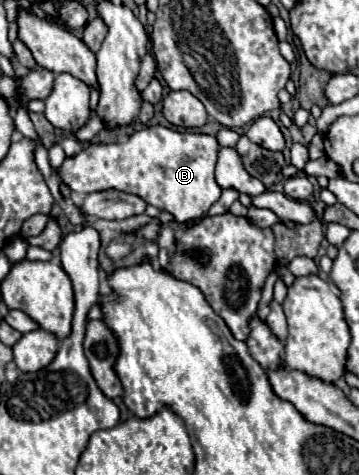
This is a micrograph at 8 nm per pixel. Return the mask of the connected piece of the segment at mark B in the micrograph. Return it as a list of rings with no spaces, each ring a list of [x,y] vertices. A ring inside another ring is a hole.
[[[144,126],[142,130],[134,132],[126,142],[116,144],[90,144],[88,148],[80,150],[74,156],[66,156],[62,166],[58,168],[58,178],[76,194],[92,194],[92,192],[106,192],[106,190],[120,190],[130,192],[134,196],[142,196],[146,204],[156,206],[164,212],[170,212],[176,222],[190,224],[198,222],[206,216],[208,208],[220,198],[220,186],[214,180],[214,166],[218,156],[218,142],[214,136],[208,134],[194,134],[194,132],[178,132],[166,126]]]

